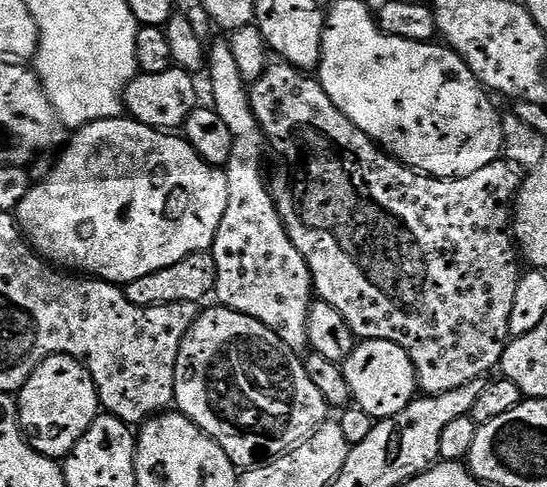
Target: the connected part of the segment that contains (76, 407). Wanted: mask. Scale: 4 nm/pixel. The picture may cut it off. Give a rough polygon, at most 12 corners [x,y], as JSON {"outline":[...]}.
{"outline":[[47,356],[17,393],[19,427],[65,458],[101,415],[91,371]]}

